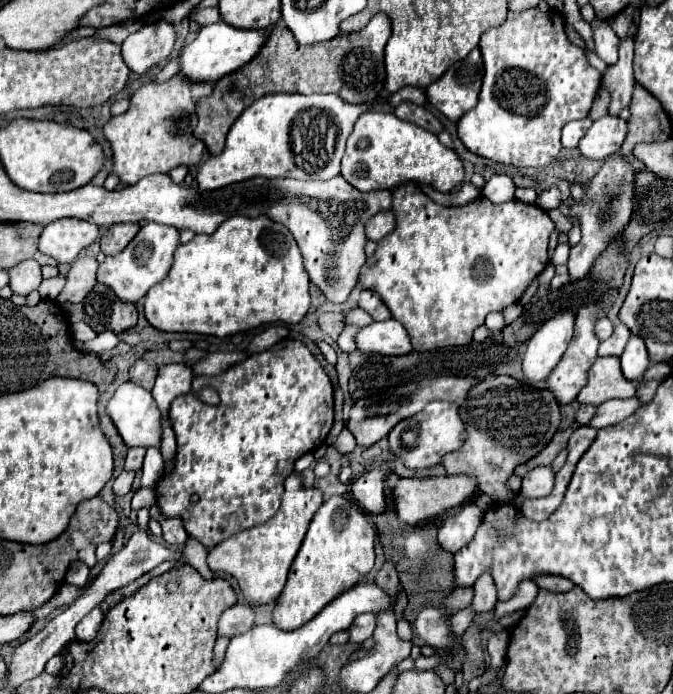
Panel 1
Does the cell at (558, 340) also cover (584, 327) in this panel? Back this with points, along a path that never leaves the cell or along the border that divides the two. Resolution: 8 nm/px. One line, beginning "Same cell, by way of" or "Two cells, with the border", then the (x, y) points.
Two cells, with the border (545, 383), (549, 374), (561, 361), (563, 354), (565, 354), (573, 339), (576, 313)

